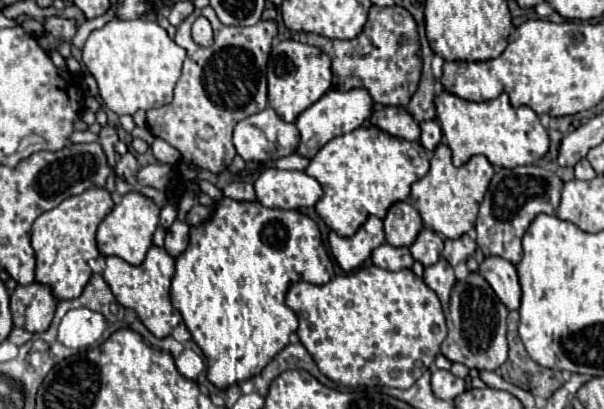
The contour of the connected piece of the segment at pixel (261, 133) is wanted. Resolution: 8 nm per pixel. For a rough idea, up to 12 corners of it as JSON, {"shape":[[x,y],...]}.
{"shape":[[271,106],[237,122],[233,144],[245,162],[293,152],[295,124]]}

